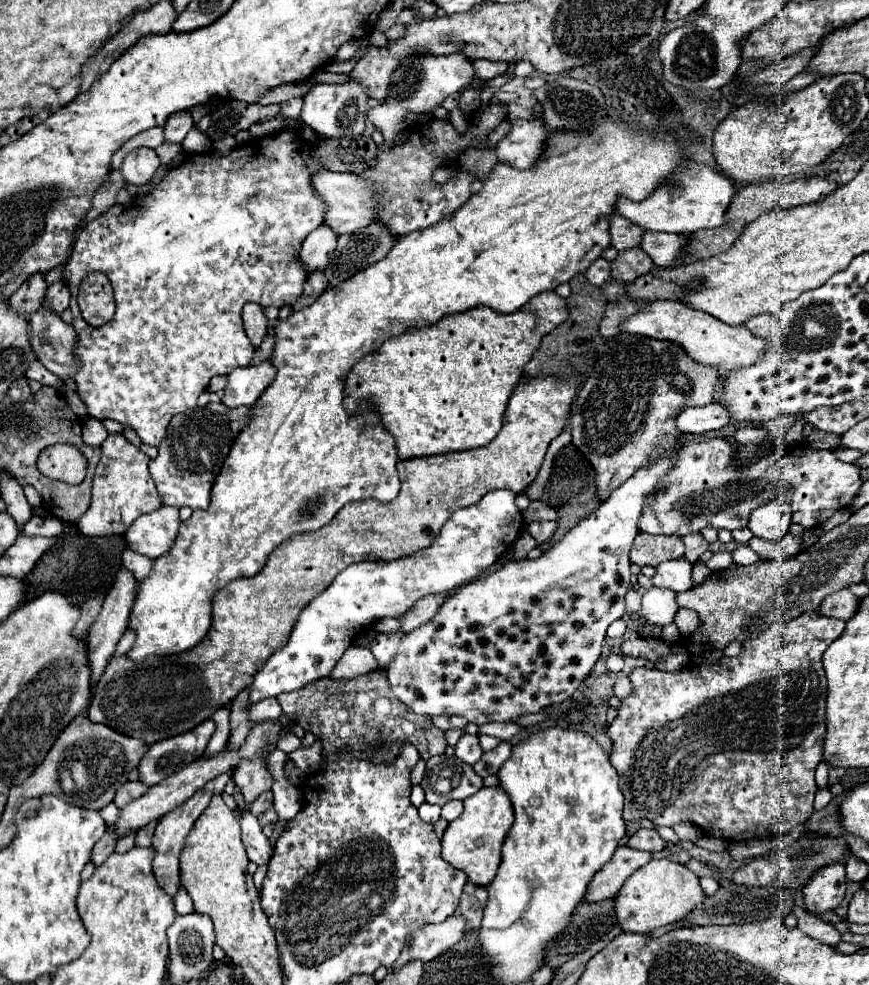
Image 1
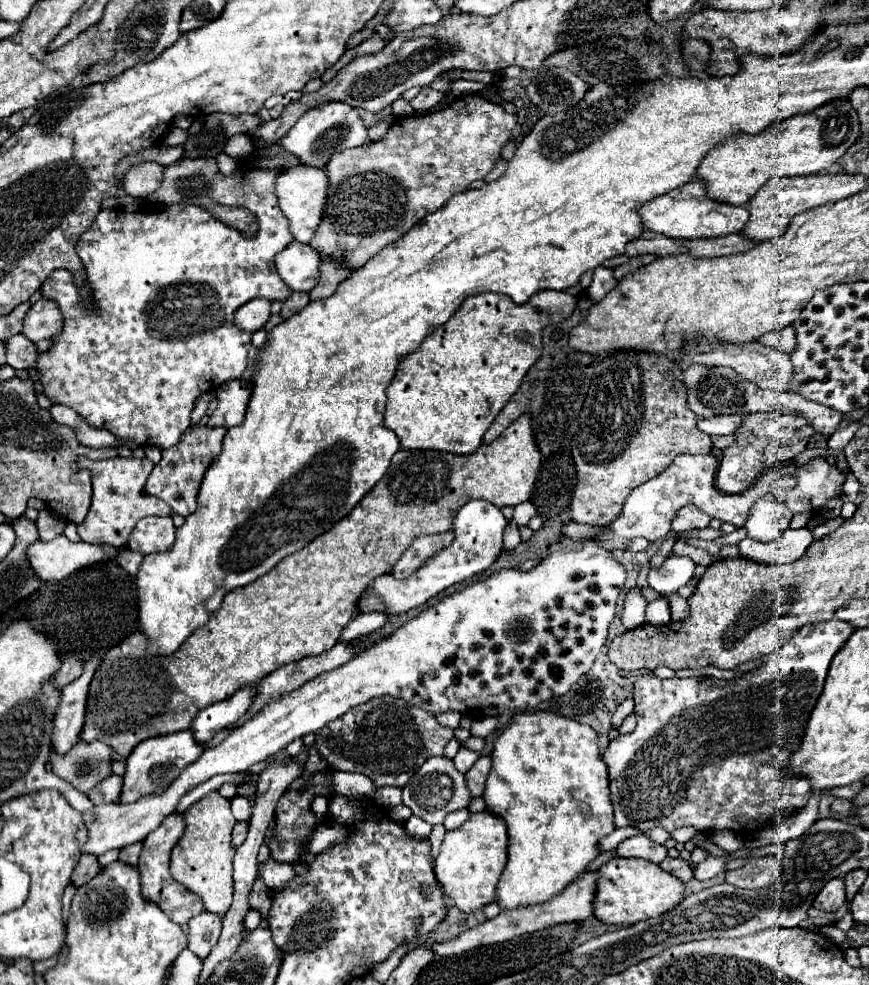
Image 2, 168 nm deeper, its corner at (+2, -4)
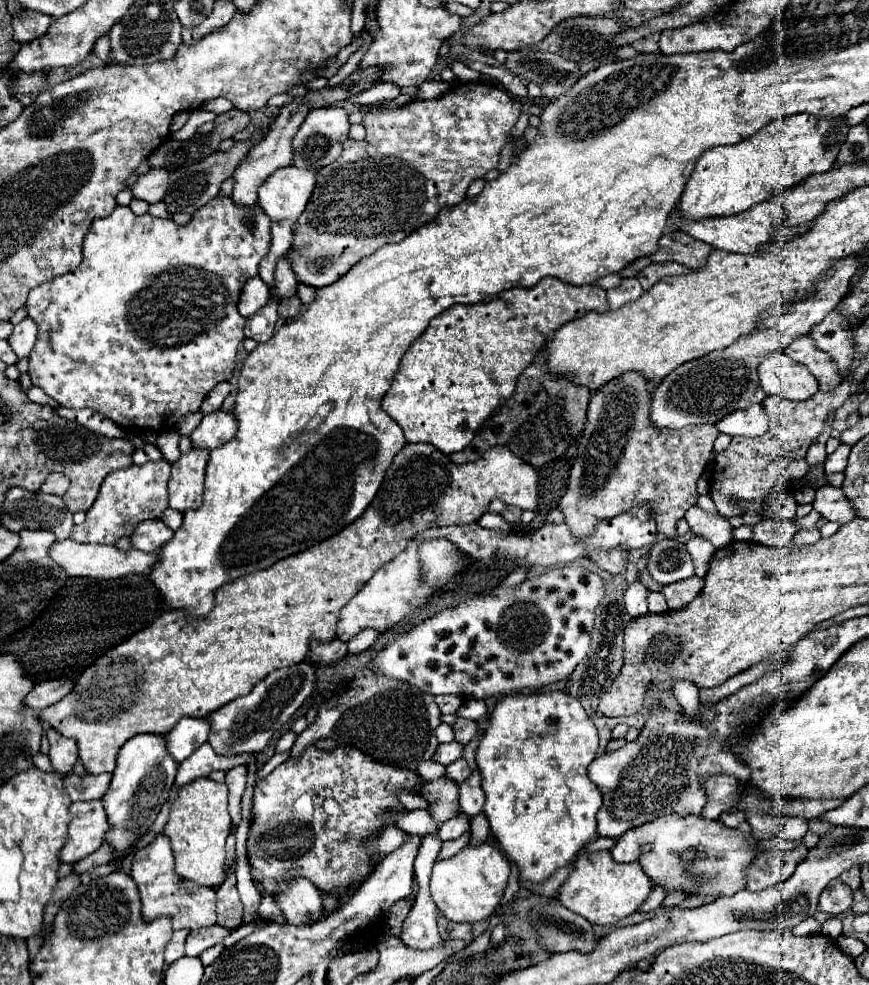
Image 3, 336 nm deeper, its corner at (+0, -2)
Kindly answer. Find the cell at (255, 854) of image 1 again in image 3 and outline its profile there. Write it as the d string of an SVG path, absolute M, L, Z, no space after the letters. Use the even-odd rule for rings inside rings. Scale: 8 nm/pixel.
M295 878L281 882L281 890L275 898L285 918L293 926L311 926L325 918L325 908L319 890L307 878Z

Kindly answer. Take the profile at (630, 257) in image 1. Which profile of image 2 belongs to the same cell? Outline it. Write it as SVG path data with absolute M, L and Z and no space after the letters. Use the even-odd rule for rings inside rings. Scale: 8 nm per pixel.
M635 256L635 258L631 258L627 264L615 268L615 270L613 270L613 276L615 276L617 280L621 280L621 276L625 276L625 274L637 270L637 268L643 268L643 266L651 264L653 260L657 260L657 258L655 258L655 256Z

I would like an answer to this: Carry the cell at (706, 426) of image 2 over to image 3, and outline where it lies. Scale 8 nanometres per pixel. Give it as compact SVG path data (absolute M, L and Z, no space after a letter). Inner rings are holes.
M753 404L747 410L737 410L717 422L717 428L729 436L763 436L771 424L763 404Z

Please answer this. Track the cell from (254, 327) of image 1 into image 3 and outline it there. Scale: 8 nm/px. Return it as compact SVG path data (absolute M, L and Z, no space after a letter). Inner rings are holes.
M249 278L243 284L243 294L239 298L239 314L249 318L251 314L255 314L259 308L263 308L269 300L269 286L259 278Z

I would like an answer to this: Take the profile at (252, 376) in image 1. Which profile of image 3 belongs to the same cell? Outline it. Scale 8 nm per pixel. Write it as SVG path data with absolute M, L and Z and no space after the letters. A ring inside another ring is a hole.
M213 412L213 414L205 414L201 424L191 432L191 442L195 448L205 448L205 450L213 450L223 446L231 434L235 434L237 430L237 420L233 418L231 412Z

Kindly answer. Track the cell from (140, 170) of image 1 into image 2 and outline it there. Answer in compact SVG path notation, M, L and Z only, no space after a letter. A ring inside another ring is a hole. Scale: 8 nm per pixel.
M143 162L131 166L123 176L123 188L133 198L145 198L153 194L163 180L163 168L157 162Z

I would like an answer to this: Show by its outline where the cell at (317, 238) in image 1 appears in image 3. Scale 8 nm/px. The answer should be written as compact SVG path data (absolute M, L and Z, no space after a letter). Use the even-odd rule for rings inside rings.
M281 256L275 268L275 280L273 280L273 296L275 300L283 300L283 298L291 298L295 296L295 286L297 286L297 278L291 270L291 262Z

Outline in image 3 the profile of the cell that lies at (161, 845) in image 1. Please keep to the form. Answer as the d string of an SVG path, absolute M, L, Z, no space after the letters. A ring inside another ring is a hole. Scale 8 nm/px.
M159 834L153 842L149 842L145 848L135 852L133 866L131 866L131 878L139 888L139 896L143 904L141 912L143 912L145 922L167 916L173 924L173 930L187 928L191 932L203 926L215 924L215 892L195 882L187 882L175 874L171 844L165 836Z

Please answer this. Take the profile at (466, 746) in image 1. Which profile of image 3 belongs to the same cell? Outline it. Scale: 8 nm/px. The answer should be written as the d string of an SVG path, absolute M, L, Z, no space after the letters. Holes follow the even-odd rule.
M459 758L459 760L455 760L453 764L447 766L447 778L451 778L451 782L461 784L461 782L465 782L469 778L469 774L471 774L471 770L469 770L469 766L467 766L467 762L463 758Z

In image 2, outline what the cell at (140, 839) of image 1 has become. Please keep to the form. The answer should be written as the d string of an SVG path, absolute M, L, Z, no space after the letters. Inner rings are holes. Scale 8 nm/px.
M131 844L131 846L123 848L121 854L119 854L119 860L125 862L125 864L131 864L131 866L137 866L137 862L139 862L139 854L141 854L141 848L143 848L143 844Z

